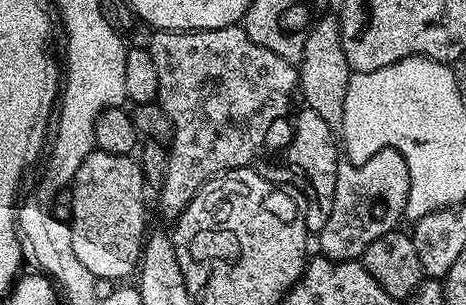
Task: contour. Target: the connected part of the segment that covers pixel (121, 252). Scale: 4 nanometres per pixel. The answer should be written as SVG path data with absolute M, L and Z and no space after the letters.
M93 152L87 156L85 163L81 163L81 167L77 167L77 175L71 182L69 188L73 191L73 215L70 219L71 238L73 239L73 255L77 255L77 259L85 268L92 273L100 282L115 281L111 283L119 283L136 272L140 266L140 257L143 254L145 230L143 231L143 216L146 215L147 209L143 206L143 193L145 194L145 182L143 179L143 170L139 168L139 162L131 155L113 155L112 153Z

